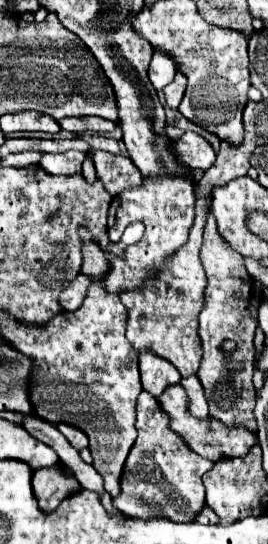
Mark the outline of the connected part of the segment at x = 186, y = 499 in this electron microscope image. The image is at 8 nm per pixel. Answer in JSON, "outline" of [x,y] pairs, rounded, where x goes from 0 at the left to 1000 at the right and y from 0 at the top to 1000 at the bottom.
{"outline":[[[522,722],[507,744],[515,807],[485,825],[463,855],[455,906],[425,914],[425,928],[485,950],[515,954],[627,954],[657,961],[716,961],[769,932],[769,903],[754,869],[791,862],[791,847],[746,840],[687,803],[634,789],[634,763],[560,722]]]}

